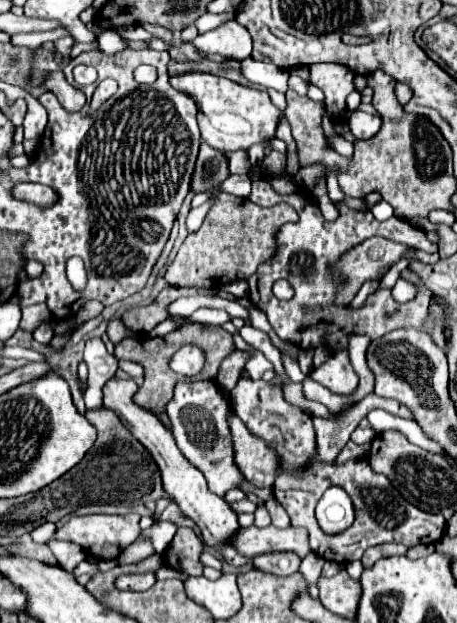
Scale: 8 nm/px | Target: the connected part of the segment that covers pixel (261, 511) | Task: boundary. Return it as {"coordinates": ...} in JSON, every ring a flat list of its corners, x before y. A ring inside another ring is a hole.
{"coordinates":[[248,495,248,499,254,499,256,503,258,503,258,511,256,511,256,525,258,527,266,527,266,525,270,525,270,515,268,515,268,511,264,509,264,505,262,505,262,501,258,501,254,495]]}

